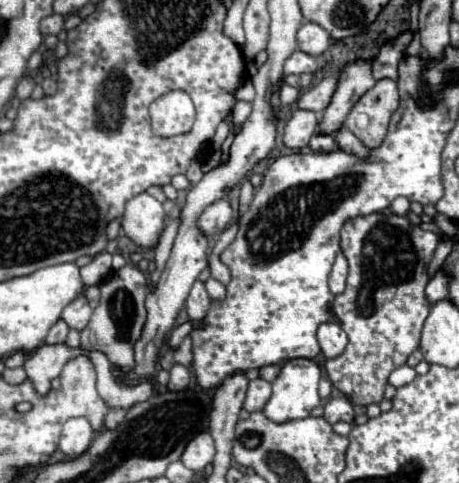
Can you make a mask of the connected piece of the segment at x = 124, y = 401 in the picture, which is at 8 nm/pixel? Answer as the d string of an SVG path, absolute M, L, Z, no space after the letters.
M91 351L87 355L97 371L97 391L109 407L121 407L127 411L131 405L147 401L153 395L155 387L149 379L141 379L135 387L123 387L111 379L111 365L105 355L99 355L99 351Z

